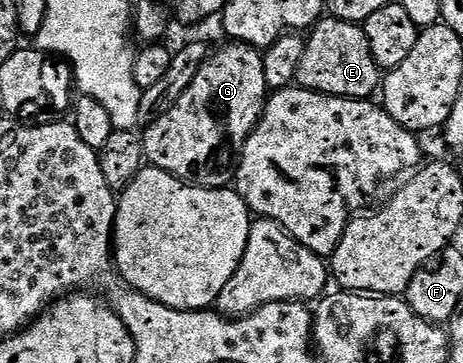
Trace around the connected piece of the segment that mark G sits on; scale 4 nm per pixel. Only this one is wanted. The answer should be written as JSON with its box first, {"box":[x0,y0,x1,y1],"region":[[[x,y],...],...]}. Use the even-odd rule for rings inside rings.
{"box":[143,44,271,190],"region":[[[244,44],[228,45],[210,53],[203,68],[195,72],[195,80],[191,80],[187,92],[183,92],[177,103],[166,114],[159,116],[155,124],[148,126],[143,134],[144,157],[148,165],[158,166],[181,182],[207,186],[210,190],[228,187],[234,181],[241,150],[257,127],[271,93],[267,79],[263,77],[262,51]]]}

